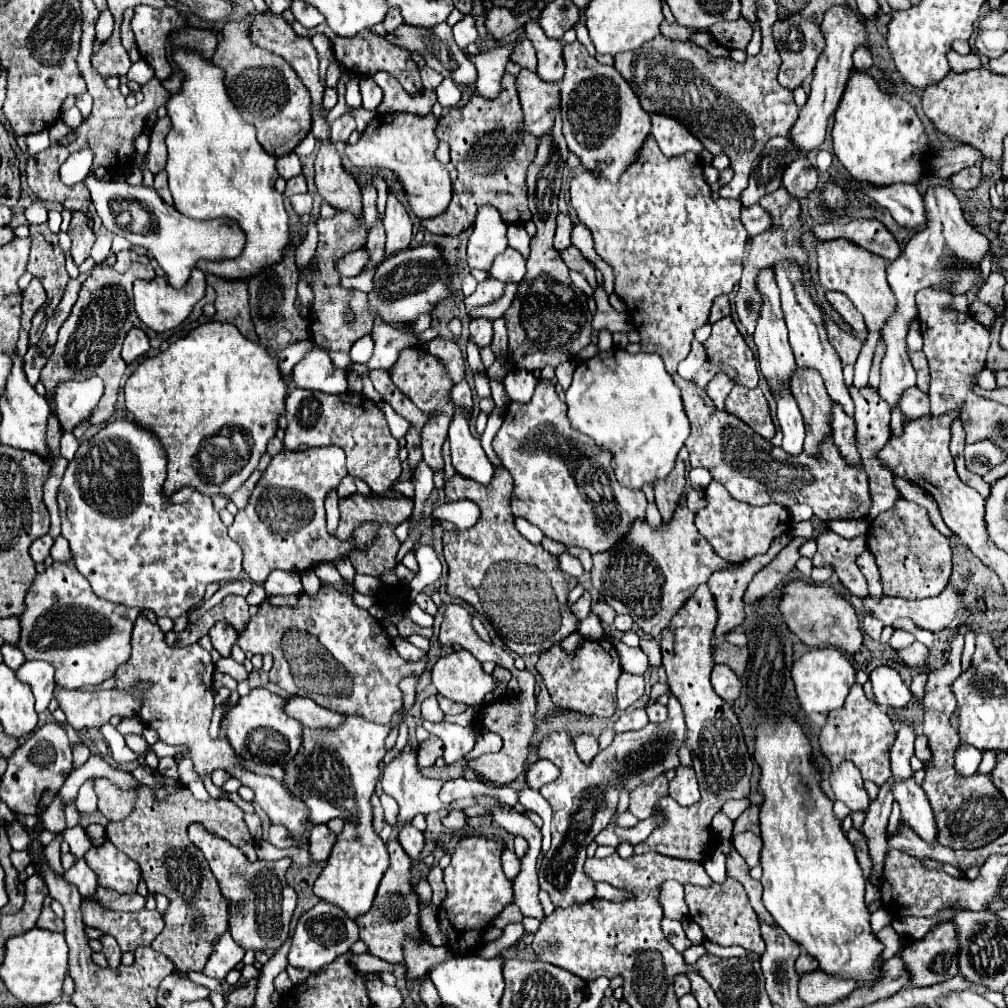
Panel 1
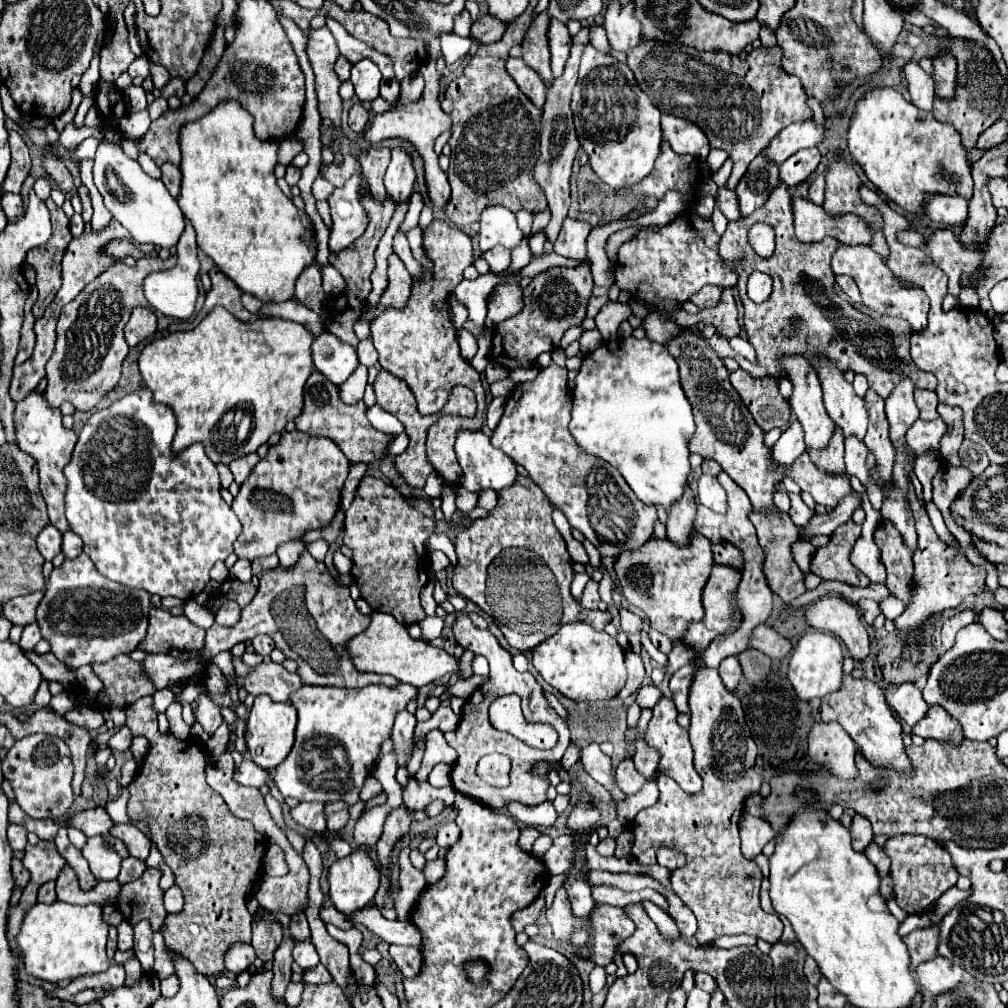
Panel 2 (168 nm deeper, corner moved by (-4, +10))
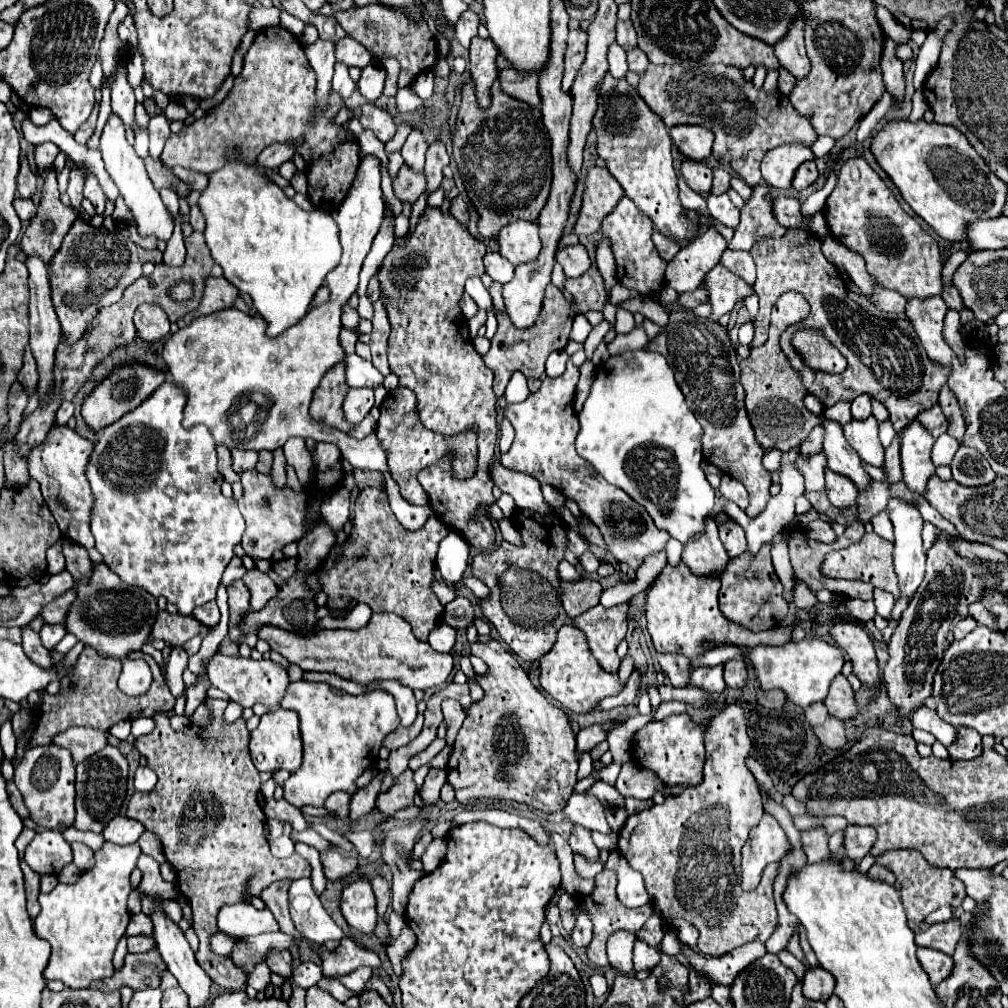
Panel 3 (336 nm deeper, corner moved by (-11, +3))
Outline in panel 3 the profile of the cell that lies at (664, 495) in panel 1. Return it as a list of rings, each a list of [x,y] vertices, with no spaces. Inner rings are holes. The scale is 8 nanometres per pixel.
[[[713,519],[707,521],[707,531],[703,537],[685,545],[683,563],[699,577],[719,577],[725,571],[729,557]]]

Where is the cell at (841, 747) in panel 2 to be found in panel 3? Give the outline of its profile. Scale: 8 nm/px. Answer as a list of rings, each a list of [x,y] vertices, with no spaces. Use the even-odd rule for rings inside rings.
[[[827,717],[823,725],[815,727],[815,735],[819,737],[821,745],[829,747],[829,749],[839,749],[847,743],[847,735],[845,735],[845,725],[841,719],[835,717]]]

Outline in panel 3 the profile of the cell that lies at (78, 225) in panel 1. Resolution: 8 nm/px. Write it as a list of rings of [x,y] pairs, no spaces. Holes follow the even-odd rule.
[[[89,175],[87,177],[87,181],[85,181],[85,197],[95,205],[95,209],[97,209],[97,215],[103,215],[103,209],[105,209],[105,193],[101,191],[101,185],[99,185],[99,181],[97,181],[97,177],[95,175]]]

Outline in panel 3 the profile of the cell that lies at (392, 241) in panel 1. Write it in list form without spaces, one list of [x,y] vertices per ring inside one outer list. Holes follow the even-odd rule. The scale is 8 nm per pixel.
[[[413,129],[401,149],[403,159],[407,165],[411,165],[413,169],[423,169],[425,165],[425,151],[427,151],[427,139],[421,133],[421,129]]]

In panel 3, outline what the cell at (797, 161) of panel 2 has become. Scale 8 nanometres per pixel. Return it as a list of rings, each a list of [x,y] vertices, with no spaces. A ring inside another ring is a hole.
[[[805,161],[805,163],[799,165],[799,169],[797,169],[797,173],[795,173],[793,187],[795,187],[797,191],[803,191],[805,187],[813,185],[813,183],[817,181],[817,177],[819,177],[819,171],[817,171],[815,161]]]

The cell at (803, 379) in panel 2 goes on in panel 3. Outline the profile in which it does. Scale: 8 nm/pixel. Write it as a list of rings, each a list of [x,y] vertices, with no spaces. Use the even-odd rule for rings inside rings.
[[[821,417],[821,423],[827,429],[823,449],[825,449],[825,455],[827,455],[827,461],[829,461],[829,469],[833,473],[839,473],[839,475],[851,479],[859,493],[865,491],[869,487],[869,483],[871,483],[871,477],[863,469],[861,457],[845,441],[843,429],[839,427],[839,423],[835,423],[835,421],[827,419],[827,417]]]

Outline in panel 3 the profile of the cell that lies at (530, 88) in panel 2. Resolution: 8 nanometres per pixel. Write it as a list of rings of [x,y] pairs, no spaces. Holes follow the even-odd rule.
[[[505,67],[505,69],[499,69],[497,79],[501,83],[501,89],[507,95],[511,95],[511,97],[515,97],[519,101],[525,101],[527,105],[533,105],[533,107],[537,107],[541,103],[539,89],[537,89],[539,77],[519,77],[515,73],[515,69]]]

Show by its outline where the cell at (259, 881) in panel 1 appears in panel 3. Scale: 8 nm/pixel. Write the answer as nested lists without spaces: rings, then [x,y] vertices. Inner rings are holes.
[[[281,951],[281,953],[271,953],[267,957],[267,965],[273,973],[289,979],[291,977],[291,971],[293,971],[293,957],[289,951]]]

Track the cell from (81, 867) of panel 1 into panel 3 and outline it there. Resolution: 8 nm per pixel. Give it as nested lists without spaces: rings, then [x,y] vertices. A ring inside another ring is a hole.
[[[103,843],[103,847],[95,853],[95,865],[89,871],[83,871],[77,883],[65,885],[57,883],[51,893],[41,893],[41,913],[35,919],[35,933],[51,943],[51,959],[45,967],[45,979],[59,979],[69,989],[85,989],[93,983],[107,979],[115,973],[113,969],[113,953],[123,937],[127,923],[129,923],[129,909],[127,909],[127,895],[131,893],[129,875],[137,865],[137,859],[141,855],[141,849],[137,843],[131,845],[115,845],[115,843]]]

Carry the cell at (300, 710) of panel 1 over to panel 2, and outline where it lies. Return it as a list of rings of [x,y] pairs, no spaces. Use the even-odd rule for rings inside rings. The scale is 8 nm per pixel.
[[[262,662],[254,666],[246,678],[236,676],[236,682],[238,686],[244,686],[252,696],[268,694],[274,702],[288,702],[292,692],[302,686],[298,674],[284,670],[276,662]]]

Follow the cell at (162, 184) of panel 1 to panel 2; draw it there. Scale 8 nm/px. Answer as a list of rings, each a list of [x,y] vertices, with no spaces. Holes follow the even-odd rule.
[[[162,164],[160,170],[162,170],[162,182],[168,186],[170,194],[174,198],[178,198],[178,194],[180,194],[180,168],[176,164]]]

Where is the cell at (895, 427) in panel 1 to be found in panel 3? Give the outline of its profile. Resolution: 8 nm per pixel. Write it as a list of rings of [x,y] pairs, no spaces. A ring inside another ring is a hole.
[[[924,522],[924,526],[922,530],[922,539],[923,539],[923,548],[925,553],[932,546],[938,533],[939,530],[936,527],[934,527],[931,523]]]

